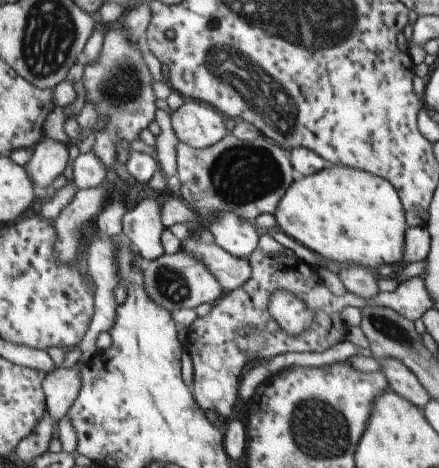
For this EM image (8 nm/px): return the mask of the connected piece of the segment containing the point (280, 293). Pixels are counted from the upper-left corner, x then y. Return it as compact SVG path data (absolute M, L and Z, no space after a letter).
M280 289L269 300L269 313L289 337L299 337L313 322L315 312L293 291Z

